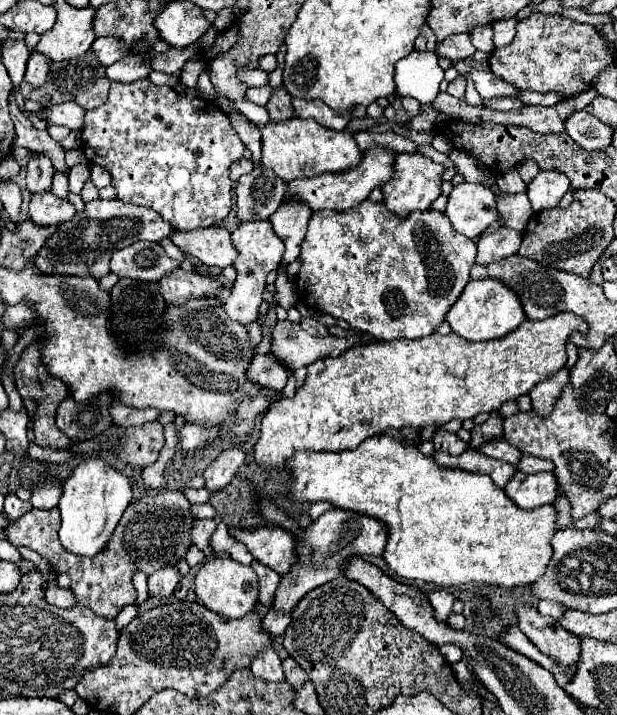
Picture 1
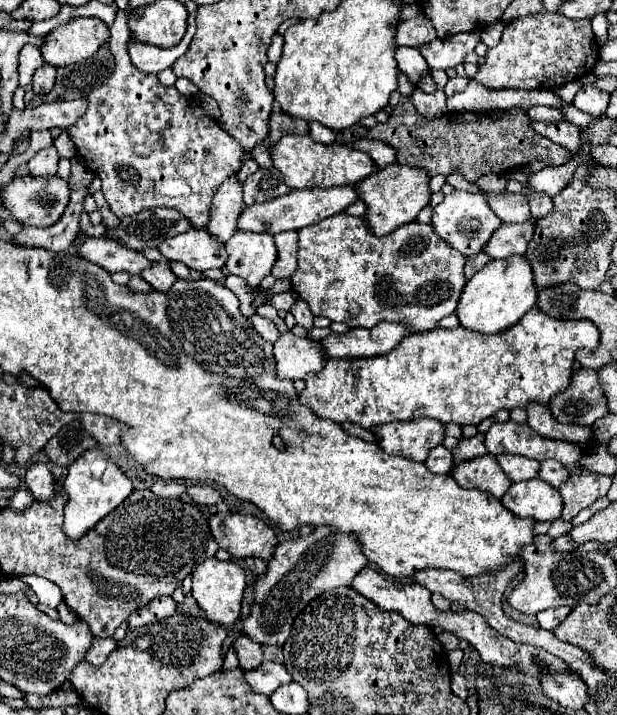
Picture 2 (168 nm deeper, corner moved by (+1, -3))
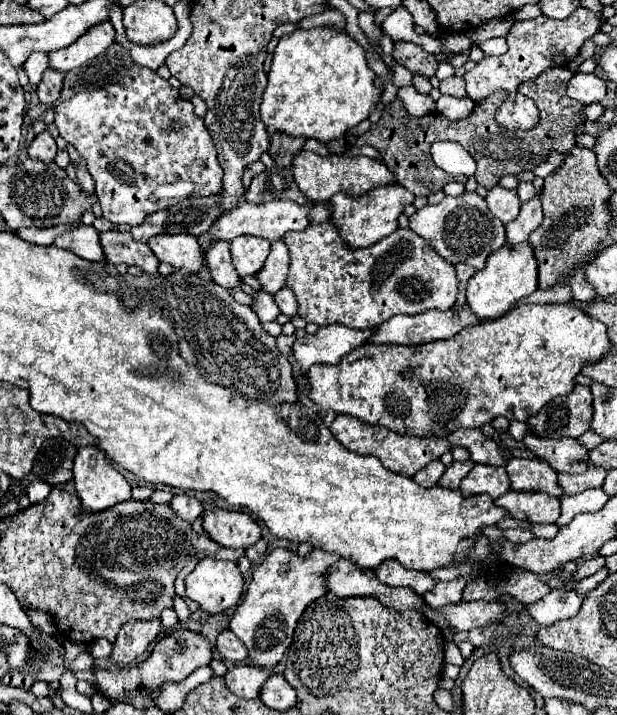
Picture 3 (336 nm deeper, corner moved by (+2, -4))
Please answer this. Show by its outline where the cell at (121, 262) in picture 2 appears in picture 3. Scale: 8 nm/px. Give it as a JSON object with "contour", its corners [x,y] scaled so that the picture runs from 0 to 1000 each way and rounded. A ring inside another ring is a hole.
{"contour":[[[128,316],[122,322],[96,330],[86,344],[112,350],[144,366],[173,366],[167,358],[167,344],[160,338],[160,324],[151,316]]]}

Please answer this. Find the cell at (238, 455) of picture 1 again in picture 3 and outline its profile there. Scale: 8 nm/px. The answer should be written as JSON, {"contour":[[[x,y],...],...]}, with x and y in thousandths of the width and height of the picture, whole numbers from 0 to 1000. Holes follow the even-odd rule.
{"contour":[[[300,688],[284,691],[280,699],[274,702],[274,708],[277,708],[290,722],[297,722],[297,727],[310,727],[310,730],[329,716],[329,705],[326,705],[316,694],[306,694],[306,691],[300,691]]]}

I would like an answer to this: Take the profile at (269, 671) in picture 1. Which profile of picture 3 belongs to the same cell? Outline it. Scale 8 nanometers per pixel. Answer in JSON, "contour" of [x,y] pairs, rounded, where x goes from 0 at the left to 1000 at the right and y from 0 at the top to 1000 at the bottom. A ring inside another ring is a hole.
{"contour":[[[365,881],[361,887],[352,890],[348,906],[352,906],[358,923],[371,923],[371,926],[400,923],[400,903],[394,903],[394,898],[374,881]]]}

